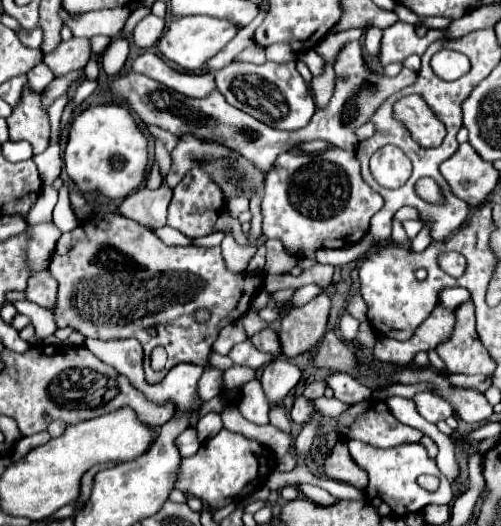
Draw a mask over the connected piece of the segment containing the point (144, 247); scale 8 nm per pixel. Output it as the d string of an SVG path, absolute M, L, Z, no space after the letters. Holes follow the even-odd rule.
M98 212L96 220L86 220L80 224L80 228L62 234L50 260L50 274L58 280L56 304L52 308L56 326L72 328L82 336L96 340L136 338L144 348L144 372L146 376L152 372L158 382L172 366L180 362L190 362L202 366L204 370L212 368L210 352L218 330L242 318L252 302L252 296L260 290L260 278L256 274L230 274L226 270L218 246L166 246L152 230L116 212ZM196 308L208 308L212 312L206 324L198 324L192 318ZM148 328L156 328L158 336L150 336ZM156 346L162 346L168 352L168 362L162 372L154 372L150 368L150 352Z

